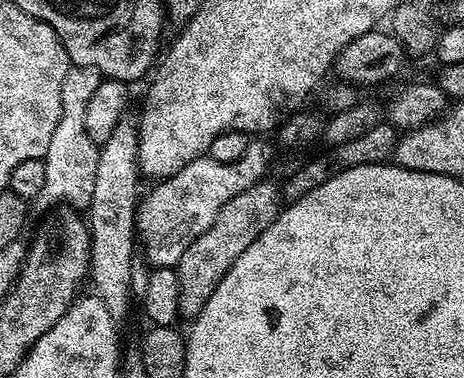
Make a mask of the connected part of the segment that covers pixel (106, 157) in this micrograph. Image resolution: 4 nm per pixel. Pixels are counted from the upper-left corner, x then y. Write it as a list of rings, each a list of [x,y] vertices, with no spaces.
[[[131,119],[120,120],[110,138],[100,146],[98,170],[95,171],[94,194],[88,205],[89,233],[92,237],[92,259],[90,261],[90,282],[94,284],[93,293],[107,306],[110,316],[116,323],[124,322],[130,308],[132,296],[132,254],[138,233],[136,231],[136,210],[139,207],[140,193],[138,188],[142,176],[139,171],[139,131]]]

